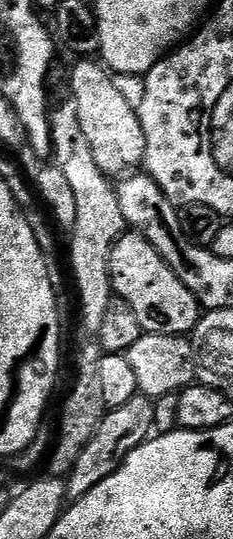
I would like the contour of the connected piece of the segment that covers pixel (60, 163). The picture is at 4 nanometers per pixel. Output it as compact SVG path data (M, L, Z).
M65 100L62 106L52 107L49 127L53 141L52 161L75 191L75 228L69 242L69 262L73 265L71 278L77 281L77 298L81 301L79 318L85 321L89 332L96 332L99 324L103 324L109 299L114 297L109 280L109 257L117 239L127 230L123 208L119 208L116 185L101 171L99 164L95 164L95 155L87 144L83 128L79 128L79 112L75 112L72 101Z

